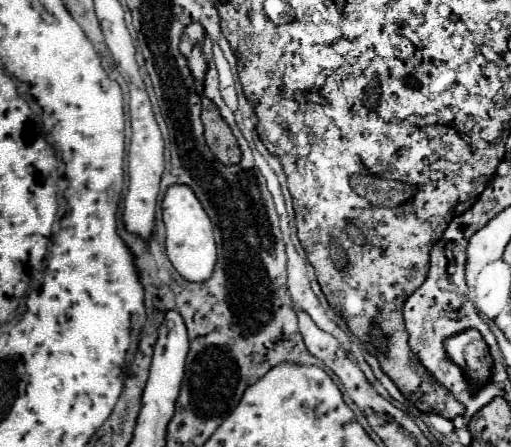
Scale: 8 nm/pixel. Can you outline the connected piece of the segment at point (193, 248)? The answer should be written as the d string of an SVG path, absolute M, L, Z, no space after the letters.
M171 185L163 199L163 221L167 227L167 255L177 273L193 283L207 281L217 261L217 249L213 241L213 227L207 213L201 209L195 193L187 185Z

